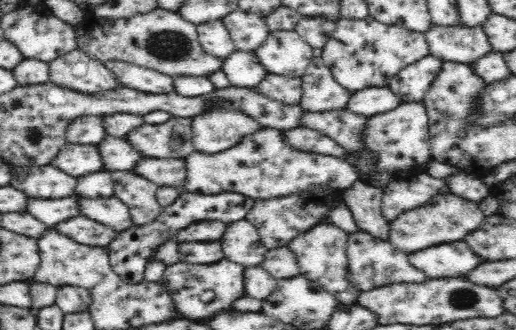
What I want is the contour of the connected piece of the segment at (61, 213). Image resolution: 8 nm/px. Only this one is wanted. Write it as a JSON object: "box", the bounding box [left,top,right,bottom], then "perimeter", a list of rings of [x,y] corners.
{"box":[26,197,80,227],"perimeter":[[[66,197],[66,199],[28,199],[26,211],[48,227],[52,227],[60,221],[72,219],[74,215],[80,215],[74,197]]]}

